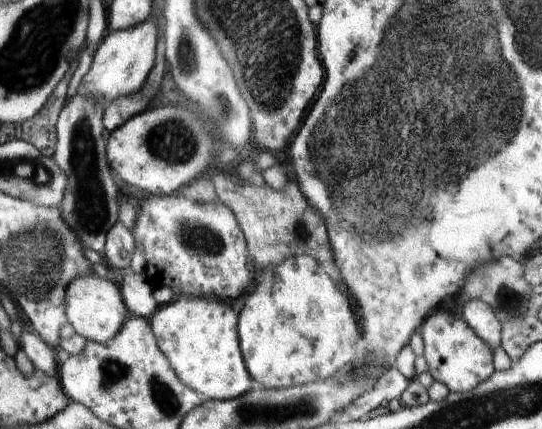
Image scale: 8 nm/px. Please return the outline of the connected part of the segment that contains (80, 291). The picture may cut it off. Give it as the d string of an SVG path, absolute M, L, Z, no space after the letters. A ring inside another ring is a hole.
M94 272L79 274L67 284L65 293L66 316L75 333L87 341L106 344L122 330L123 322L130 315L123 301L120 288Z

